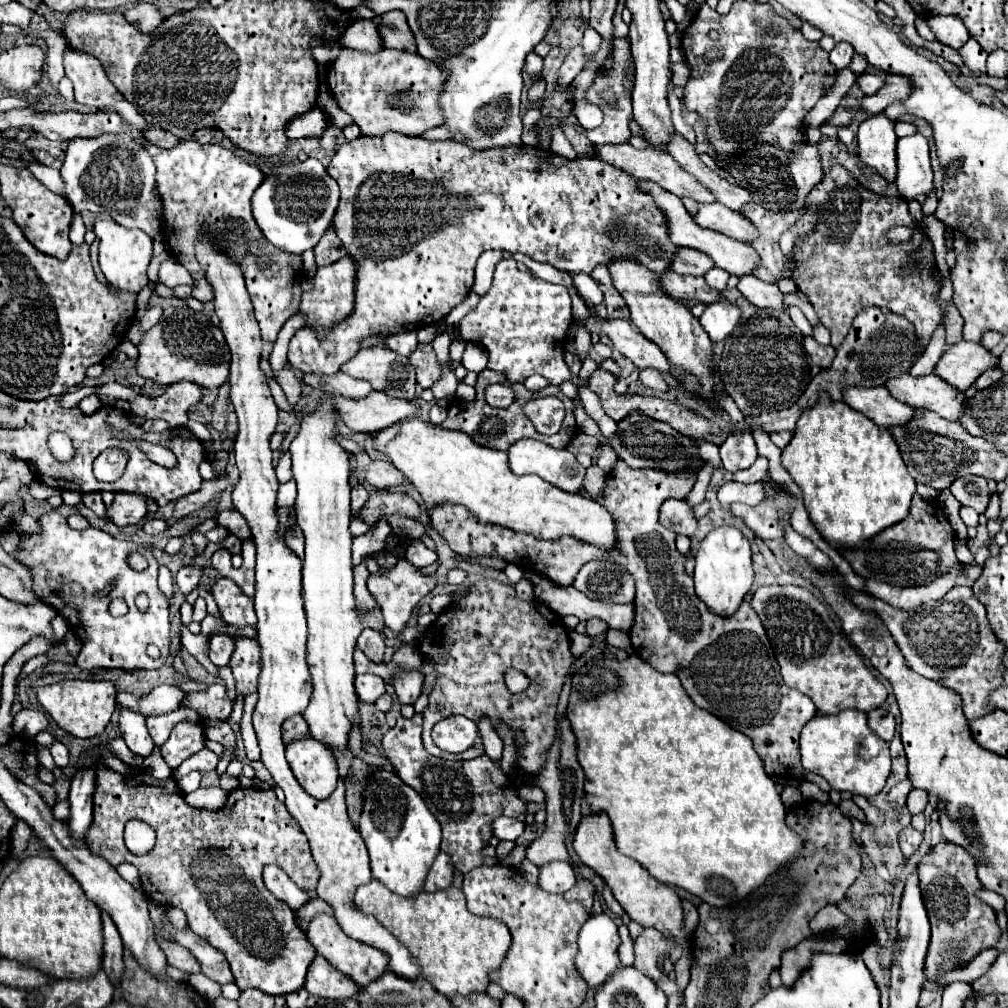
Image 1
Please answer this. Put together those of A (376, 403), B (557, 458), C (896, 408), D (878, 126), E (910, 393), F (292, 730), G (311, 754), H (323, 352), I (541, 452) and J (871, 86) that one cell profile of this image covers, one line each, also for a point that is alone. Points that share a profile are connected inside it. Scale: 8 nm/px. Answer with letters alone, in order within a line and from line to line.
A
B I
C
D
E
F
G
H
J

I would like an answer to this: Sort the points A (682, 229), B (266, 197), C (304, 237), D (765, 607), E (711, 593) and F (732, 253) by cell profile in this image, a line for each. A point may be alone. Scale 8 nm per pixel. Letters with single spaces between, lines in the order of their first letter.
A F
B C
D
E

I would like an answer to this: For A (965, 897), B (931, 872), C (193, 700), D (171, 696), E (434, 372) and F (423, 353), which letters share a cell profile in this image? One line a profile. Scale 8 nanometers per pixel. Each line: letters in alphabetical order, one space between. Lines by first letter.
A B
C
D
E F

